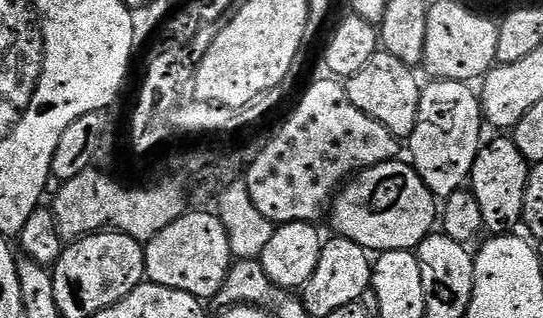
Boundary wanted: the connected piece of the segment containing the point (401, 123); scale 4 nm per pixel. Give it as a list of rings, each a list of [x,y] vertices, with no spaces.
[[[387,53],[373,55],[356,74],[345,80],[346,91],[352,97],[356,109],[364,109],[368,117],[380,121],[388,130],[399,136],[409,136],[416,125],[420,109],[423,84],[413,75],[412,67],[404,62],[394,63],[394,56]]]

